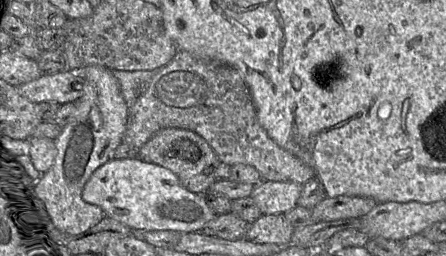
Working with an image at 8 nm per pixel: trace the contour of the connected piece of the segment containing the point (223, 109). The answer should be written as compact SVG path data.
M178 50L169 63L156 71L144 92L128 107L123 142L138 150L161 129L186 129L204 138L221 162L230 166L250 165L265 181L304 184L315 178L315 171L310 166L275 143L260 125L249 87L238 69L223 62L202 60L186 51Z

